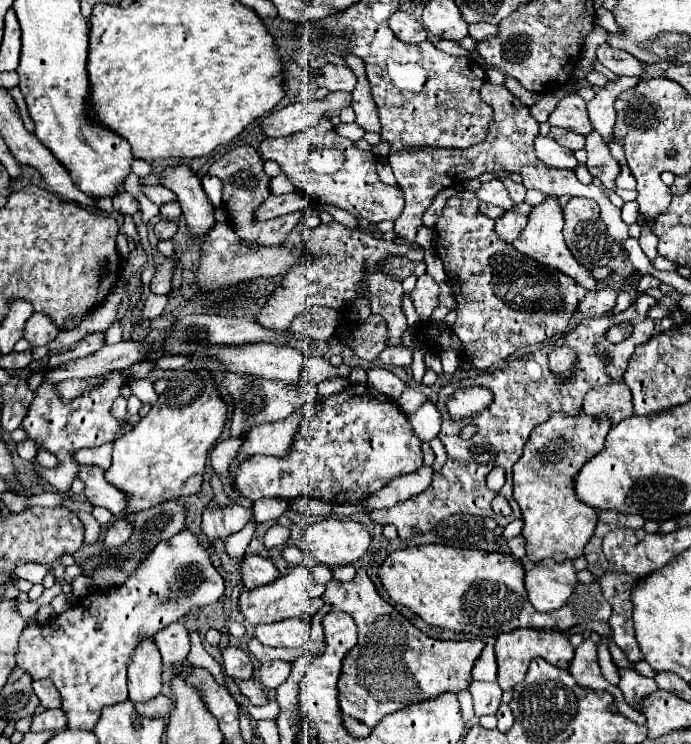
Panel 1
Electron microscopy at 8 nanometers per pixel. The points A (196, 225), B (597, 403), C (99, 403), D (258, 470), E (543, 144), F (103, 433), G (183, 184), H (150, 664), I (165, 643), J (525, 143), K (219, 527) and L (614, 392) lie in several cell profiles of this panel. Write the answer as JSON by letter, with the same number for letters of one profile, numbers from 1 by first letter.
{"A":1,"B":2,"C":3,"D":4,"E":5,"F":3,"G":1,"H":6,"I":7,"J":8,"K":9,"L":2}

